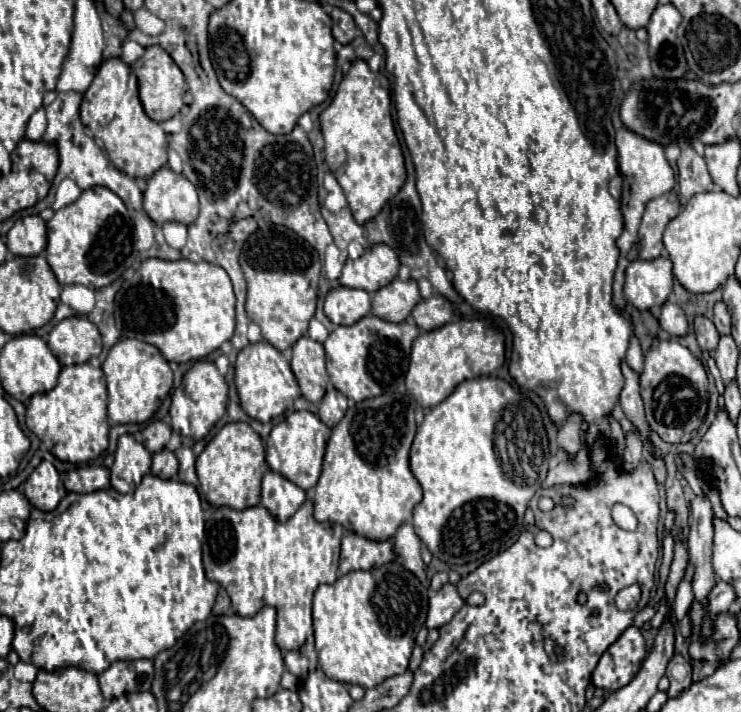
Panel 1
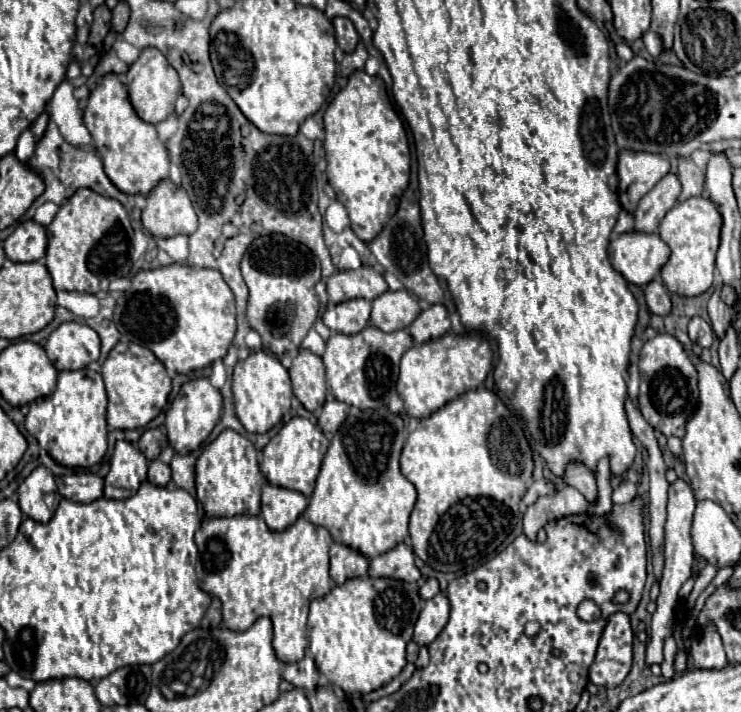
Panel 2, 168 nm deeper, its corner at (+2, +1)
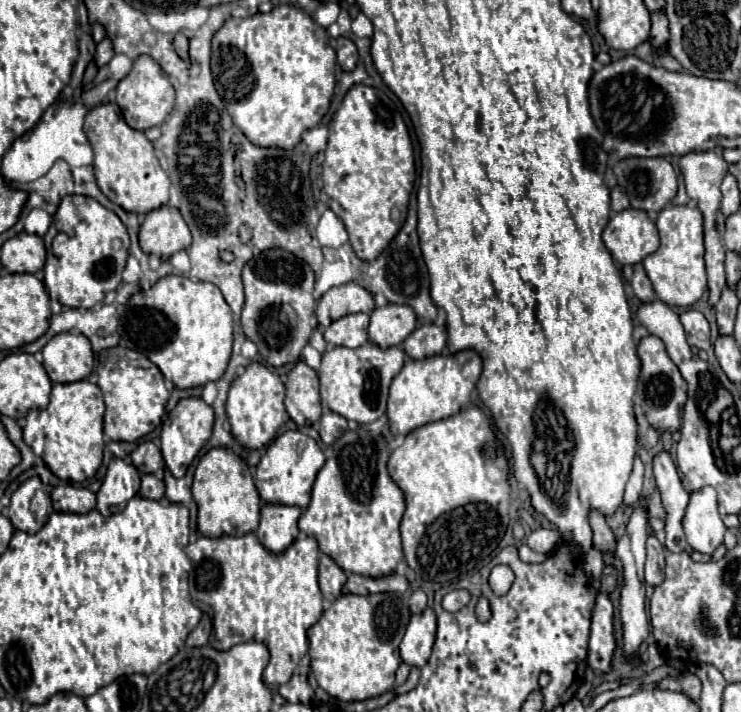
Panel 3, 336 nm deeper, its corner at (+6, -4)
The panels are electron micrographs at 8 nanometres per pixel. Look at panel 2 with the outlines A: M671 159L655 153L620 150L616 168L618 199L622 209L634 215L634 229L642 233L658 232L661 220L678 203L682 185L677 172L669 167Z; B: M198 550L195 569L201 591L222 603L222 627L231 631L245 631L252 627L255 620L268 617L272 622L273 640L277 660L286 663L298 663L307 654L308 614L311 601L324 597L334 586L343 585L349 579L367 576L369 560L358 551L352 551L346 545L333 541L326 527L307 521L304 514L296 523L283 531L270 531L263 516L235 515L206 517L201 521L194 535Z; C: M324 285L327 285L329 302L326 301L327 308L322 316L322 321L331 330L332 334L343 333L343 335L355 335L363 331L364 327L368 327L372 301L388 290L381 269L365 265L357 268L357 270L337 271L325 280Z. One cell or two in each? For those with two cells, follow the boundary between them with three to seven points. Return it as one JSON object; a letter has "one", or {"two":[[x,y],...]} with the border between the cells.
{"A":{"two":[[672,170],[668,171],[638,201],[633,214]]},"B":{"two":[[333,541],[329,547],[328,572],[334,585]]},"C":{"two":[[371,302],[365,298],[350,298],[343,302],[327,305]]}}

